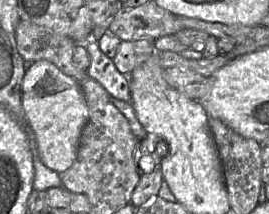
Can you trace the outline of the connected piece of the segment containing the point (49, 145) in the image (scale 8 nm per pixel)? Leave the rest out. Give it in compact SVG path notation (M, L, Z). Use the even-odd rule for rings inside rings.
M39 60L27 63L21 89L21 102L28 125L36 135L40 160L48 168L63 173L75 162L80 137L89 120L89 109L80 83L53 63Z

